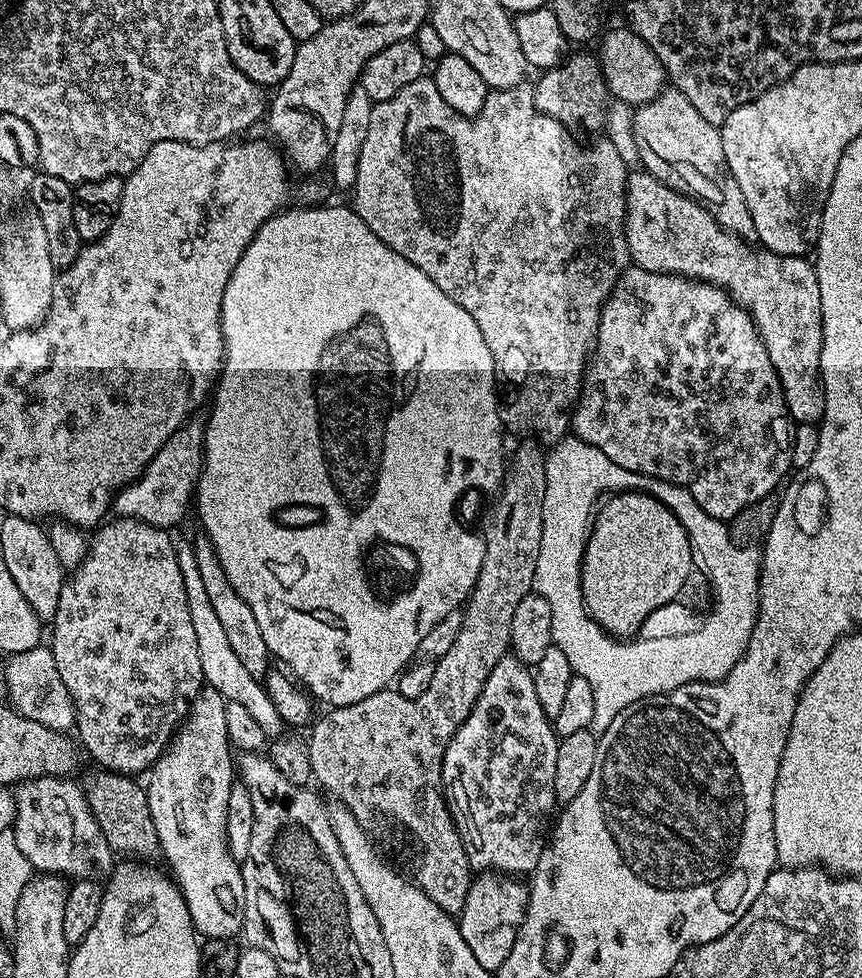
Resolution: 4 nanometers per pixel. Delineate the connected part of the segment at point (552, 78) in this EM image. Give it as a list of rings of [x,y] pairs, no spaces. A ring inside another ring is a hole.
[[[565,59],[555,68],[547,69],[544,76],[537,84],[534,84],[536,93],[536,109],[558,122],[569,130],[581,128],[584,132],[599,133],[602,121],[605,119],[606,104],[604,96],[609,95],[607,86],[604,84],[604,75],[600,72],[599,63],[592,60]]]

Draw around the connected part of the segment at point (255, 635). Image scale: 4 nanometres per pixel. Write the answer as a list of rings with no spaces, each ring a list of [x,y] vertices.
[[[197,535],[192,540],[194,558],[198,561],[198,571],[202,577],[202,583],[206,586],[206,595],[210,597],[210,603],[214,605],[214,614],[222,621],[222,627],[226,629],[226,635],[233,647],[234,654],[241,659],[242,666],[246,667],[250,676],[261,681],[267,677],[270,670],[269,662],[272,662],[272,655],[266,646],[266,641],[262,639],[262,630],[258,627],[258,621],[254,619],[254,614],[250,611],[250,606],[242,602],[242,594],[230,586],[230,578],[226,578],[226,570],[222,570],[222,562],[218,562],[218,554],[206,535]]]

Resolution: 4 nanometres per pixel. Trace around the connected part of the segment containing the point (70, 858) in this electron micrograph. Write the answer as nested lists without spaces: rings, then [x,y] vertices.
[[[37,776],[34,780],[25,780],[15,785],[16,823],[12,825],[11,830],[17,839],[19,850],[22,850],[22,854],[37,873],[67,878],[72,882],[78,880],[100,882],[114,867],[114,853],[90,810],[83,787],[74,781],[72,778],[58,776]]]

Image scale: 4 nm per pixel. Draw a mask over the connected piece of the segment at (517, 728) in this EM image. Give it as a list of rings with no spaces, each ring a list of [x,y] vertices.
[[[515,654],[501,658],[498,666],[494,666],[494,670],[490,670],[490,678],[486,678],[486,686],[482,686],[482,694],[478,694],[478,702],[474,702],[470,714],[454,734],[450,746],[446,746],[446,754],[442,762],[442,778],[444,779],[448,808],[452,812],[452,821],[456,823],[460,840],[464,844],[468,865],[477,873],[491,870],[511,874],[517,878],[531,874],[538,866],[538,858],[550,839],[550,829],[553,827],[554,817],[558,812],[554,794],[554,762],[558,762],[558,737],[553,721],[544,713],[538,702],[538,693],[534,690],[532,674],[533,669],[529,665],[523,664]]]

